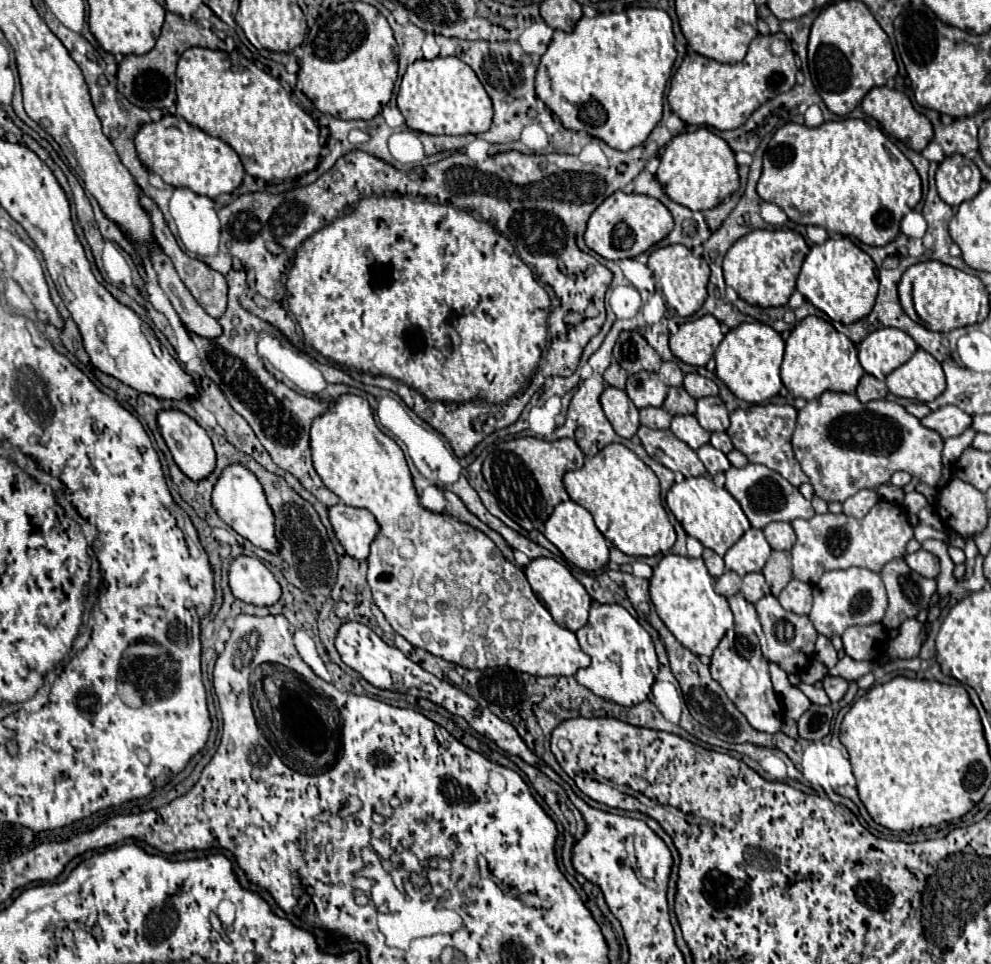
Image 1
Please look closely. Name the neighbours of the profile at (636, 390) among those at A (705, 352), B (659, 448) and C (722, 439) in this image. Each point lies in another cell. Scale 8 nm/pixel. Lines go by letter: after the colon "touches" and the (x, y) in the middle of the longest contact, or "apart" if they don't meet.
A: apart
B: apart
C: apart

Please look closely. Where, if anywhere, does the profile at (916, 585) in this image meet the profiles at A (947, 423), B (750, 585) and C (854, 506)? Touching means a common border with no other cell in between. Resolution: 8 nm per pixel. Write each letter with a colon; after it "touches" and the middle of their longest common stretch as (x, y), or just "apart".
A: apart
B: apart
C: apart

